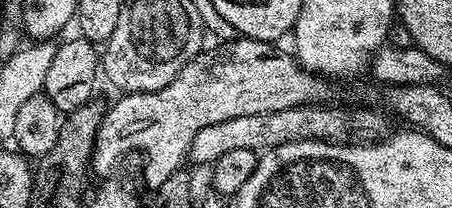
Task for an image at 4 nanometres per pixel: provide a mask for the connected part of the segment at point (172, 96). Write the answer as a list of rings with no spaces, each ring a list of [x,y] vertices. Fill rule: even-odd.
[[[235,37],[230,42],[223,42],[216,46],[215,51],[203,49],[164,89],[149,91],[148,93],[123,94],[113,104],[107,106],[106,116],[96,133],[94,142],[94,154],[92,156],[93,174],[106,177],[117,165],[118,159],[125,157],[129,151],[142,151],[146,158],[146,168],[142,175],[146,178],[147,188],[153,189],[164,185],[172,173],[176,173],[187,162],[187,155],[196,133],[205,126],[215,125],[220,121],[228,121],[229,118],[251,116],[260,113],[275,113],[280,109],[292,109],[293,107],[309,107],[323,102],[322,99],[329,93],[330,87],[325,78],[315,75],[313,71],[305,70],[293,54],[285,55],[277,51],[274,43],[265,43],[259,39],[247,39]]]

